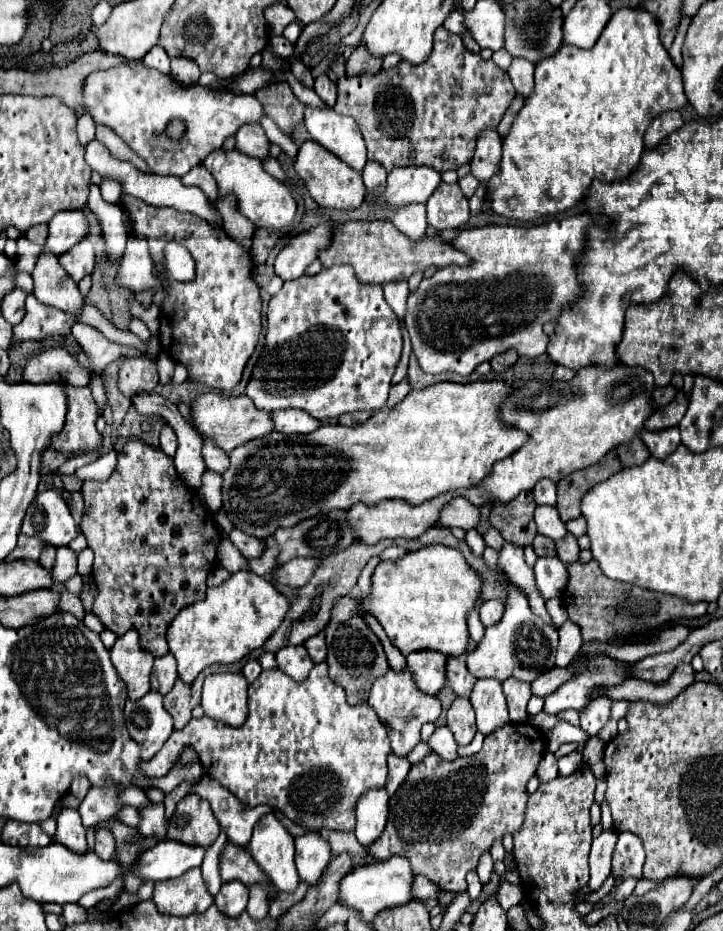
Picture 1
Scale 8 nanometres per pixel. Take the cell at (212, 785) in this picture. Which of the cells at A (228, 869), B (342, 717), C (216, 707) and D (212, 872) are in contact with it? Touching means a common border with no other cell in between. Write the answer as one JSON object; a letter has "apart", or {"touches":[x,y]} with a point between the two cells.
{"A":{"touches":[236,843]},"B":{"touches":[234,795]},"C":"apart","D":{"touches":[225,834]}}

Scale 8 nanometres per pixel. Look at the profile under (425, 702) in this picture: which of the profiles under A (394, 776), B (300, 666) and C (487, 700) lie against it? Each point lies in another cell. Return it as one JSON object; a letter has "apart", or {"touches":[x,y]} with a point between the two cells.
{"A":{"touches":[399,756]},"B":"apart","C":"apart"}

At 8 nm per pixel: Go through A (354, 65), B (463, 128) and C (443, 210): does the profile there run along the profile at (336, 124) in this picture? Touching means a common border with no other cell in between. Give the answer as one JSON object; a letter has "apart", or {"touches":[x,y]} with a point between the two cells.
{"A":"apart","B":{"touches":[358,129]},"C":"apart"}

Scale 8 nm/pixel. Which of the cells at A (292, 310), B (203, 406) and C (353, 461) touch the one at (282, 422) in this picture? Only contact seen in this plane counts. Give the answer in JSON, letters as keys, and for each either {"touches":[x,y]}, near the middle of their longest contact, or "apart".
{"A":{"touches":[298,410]},"B":{"touches":[271,420]},"C":{"touches":[297,433]}}

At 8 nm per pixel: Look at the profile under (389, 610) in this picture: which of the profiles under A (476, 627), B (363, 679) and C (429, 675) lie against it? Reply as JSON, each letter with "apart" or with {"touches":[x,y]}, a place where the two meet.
{"A":{"touches":[466,622]},"B":{"touches":[357,608]},"C":{"touches":[428,649]}}

